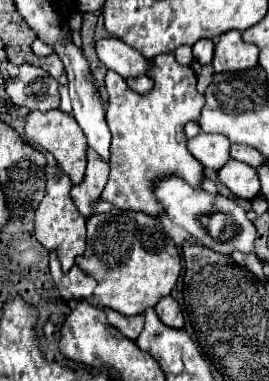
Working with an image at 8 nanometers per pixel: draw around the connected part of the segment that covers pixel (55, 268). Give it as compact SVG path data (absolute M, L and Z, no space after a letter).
M49 252L49 268L51 268L53 282L59 288L63 300L87 300L93 296L97 280L81 272L79 266L73 266L69 272L61 272L61 264L55 252Z

